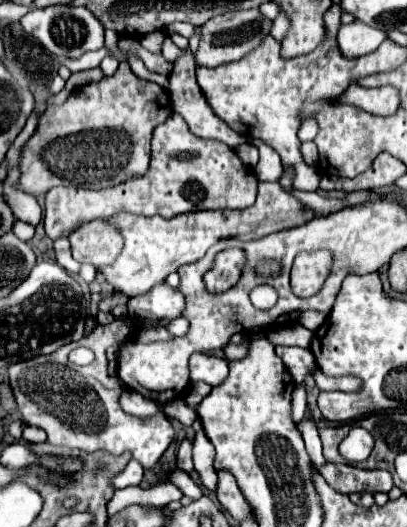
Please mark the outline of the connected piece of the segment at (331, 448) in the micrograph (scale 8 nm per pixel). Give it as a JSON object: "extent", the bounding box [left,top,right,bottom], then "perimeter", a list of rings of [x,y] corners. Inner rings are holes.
{"extent":[319,425,347,463],"perimeter":[[[343,425],[341,427],[321,427],[319,429],[319,437],[321,437],[321,443],[323,443],[323,455],[329,463],[343,463],[343,457],[339,455],[337,447],[343,441],[345,431],[347,429],[343,429]]]}

